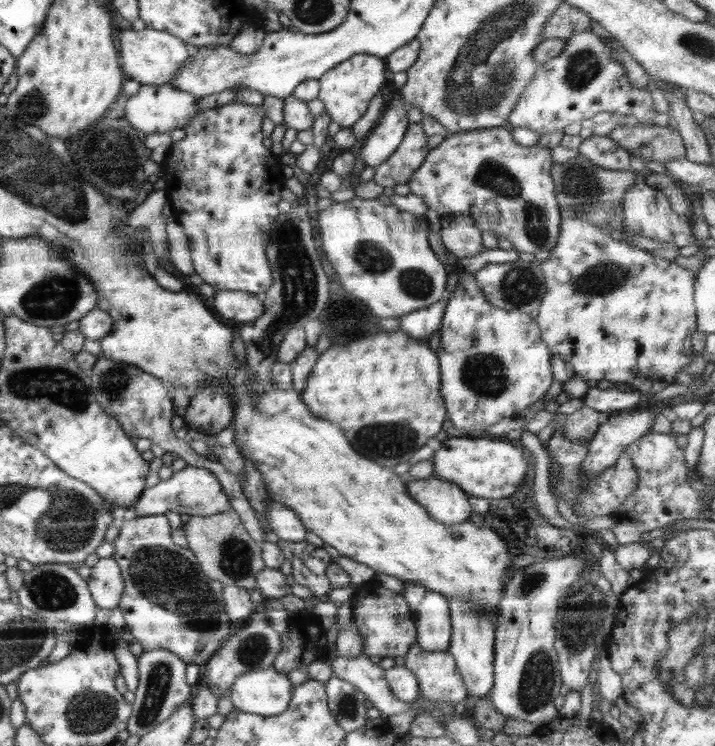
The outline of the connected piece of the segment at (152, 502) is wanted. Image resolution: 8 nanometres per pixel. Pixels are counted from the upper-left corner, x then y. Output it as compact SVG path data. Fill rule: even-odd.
M187 465L186 468L173 472L168 480L161 480L154 487L146 487L138 502L129 509L127 517L148 516L178 512L188 516L207 517L230 510L228 496L224 494L219 478L211 470Z

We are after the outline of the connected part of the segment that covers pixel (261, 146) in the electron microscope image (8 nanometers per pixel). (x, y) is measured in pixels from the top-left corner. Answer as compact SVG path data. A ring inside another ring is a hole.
M244 101L200 110L192 122L184 126L186 137L172 144L171 152L162 162L163 180L167 183L164 194L186 234L195 274L216 291L241 291L262 297L273 284L265 252L270 244L270 230L279 218L276 206L282 200L280 191L286 180L282 160L270 150L262 135L264 118L260 105L244 104Z

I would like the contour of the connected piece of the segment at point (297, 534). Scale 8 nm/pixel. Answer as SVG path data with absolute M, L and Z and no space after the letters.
M269 499L270 505L266 509L266 518L270 530L279 539L292 542L304 541L306 538L306 527L300 521L296 513L282 503Z

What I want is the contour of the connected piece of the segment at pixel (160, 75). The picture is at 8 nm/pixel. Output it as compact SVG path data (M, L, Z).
M142 26L130 30L125 29L119 33L120 52L119 62L124 73L141 84L148 86L170 86L176 78L178 70L190 60L192 46L187 45L182 39L164 32Z

